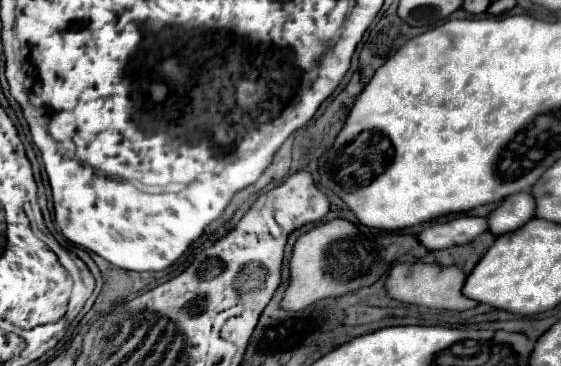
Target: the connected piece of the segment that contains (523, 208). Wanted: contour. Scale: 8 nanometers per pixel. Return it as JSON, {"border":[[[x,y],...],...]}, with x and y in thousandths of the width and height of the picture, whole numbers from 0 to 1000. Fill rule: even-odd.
{"border":[[[945,522],[902,538],[888,571],[870,587],[870,620],[881,642],[920,631],[948,598],[948,571],[955,571],[955,549],[948,549]]]}

